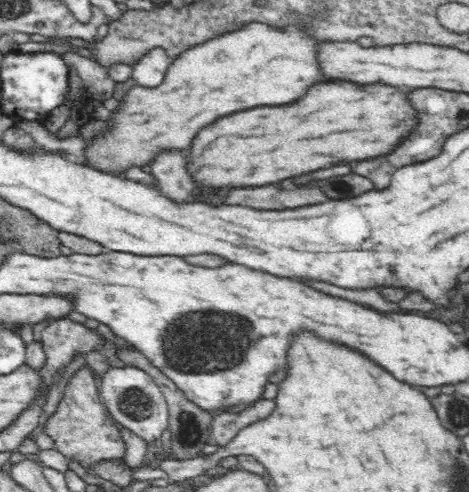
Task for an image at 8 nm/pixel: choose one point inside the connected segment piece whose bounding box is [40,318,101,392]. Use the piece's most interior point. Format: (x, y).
(61, 339)

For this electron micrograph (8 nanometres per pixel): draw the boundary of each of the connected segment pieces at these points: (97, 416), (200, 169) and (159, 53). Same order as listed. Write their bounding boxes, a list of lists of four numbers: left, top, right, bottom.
[[45,364,126,471],[186,82,416,188],[132,49,173,86]]

